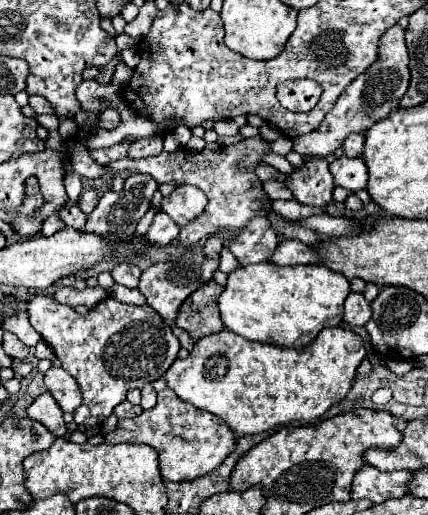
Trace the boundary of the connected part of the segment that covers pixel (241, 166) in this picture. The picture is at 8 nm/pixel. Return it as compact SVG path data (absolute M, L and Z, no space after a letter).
M254 136L254 138L246 138L232 146L220 146L214 152L208 148L204 148L200 152L180 148L176 152L162 152L154 158L122 158L106 165L106 168L108 171L130 170L150 174L152 178L156 178L158 184L174 182L176 186L190 184L190 186L200 188L208 196L208 206L204 208L204 214L200 214L200 218L196 218L182 227L180 236L178 236L178 240L184 248L192 248L200 240L204 240L208 234L212 234L220 228L242 230L252 218L268 214L272 200L264 192L260 178L256 178L256 166L264 164L262 156L268 152L272 152L270 142L266 142L260 136Z

